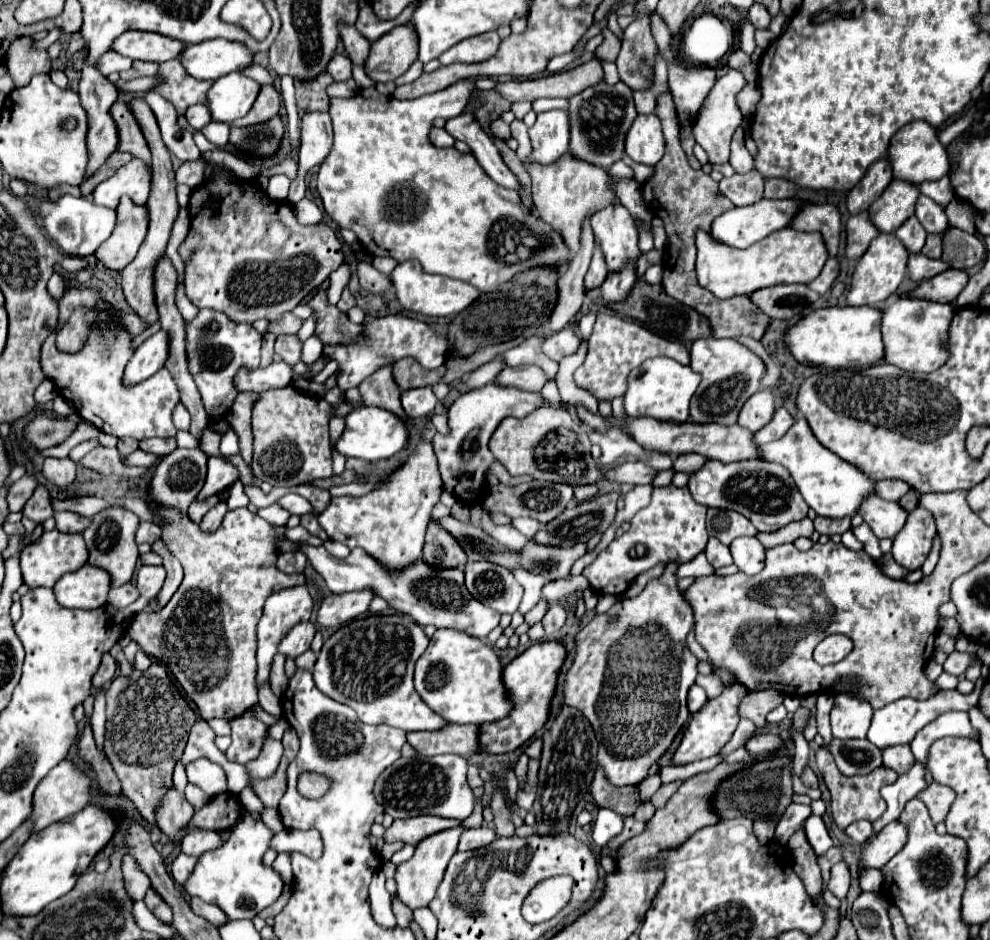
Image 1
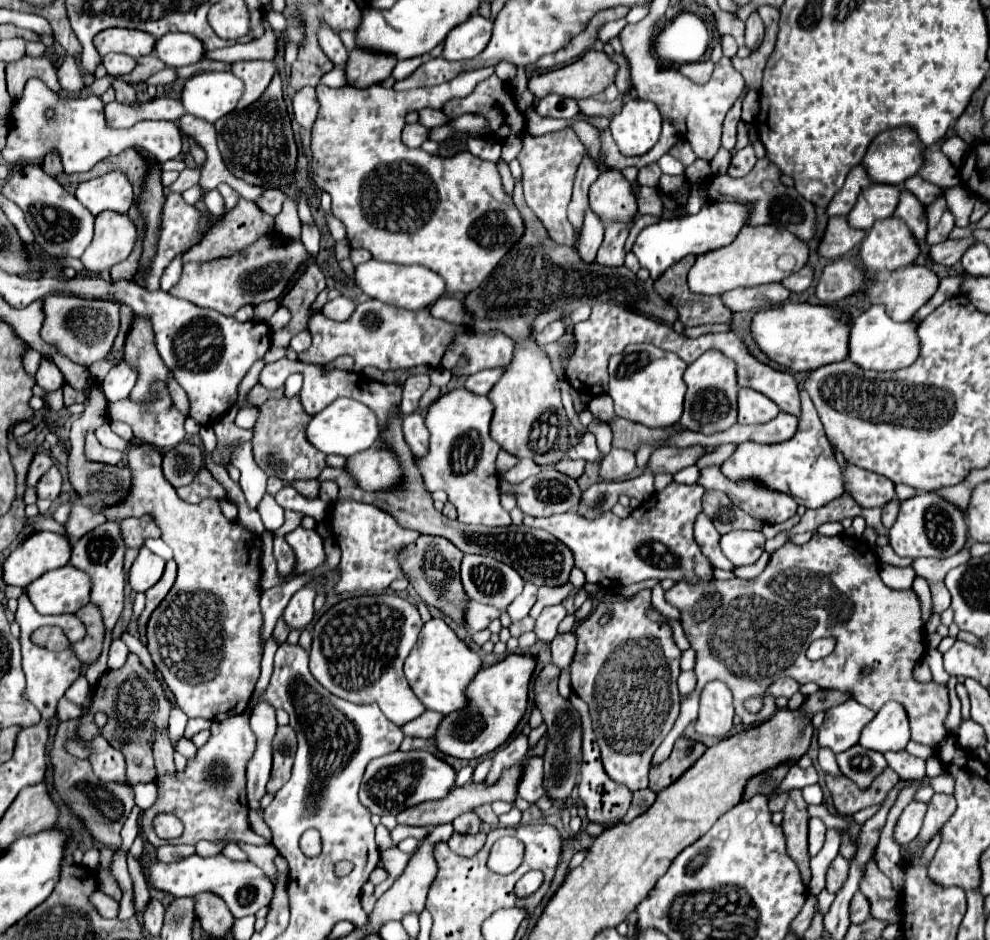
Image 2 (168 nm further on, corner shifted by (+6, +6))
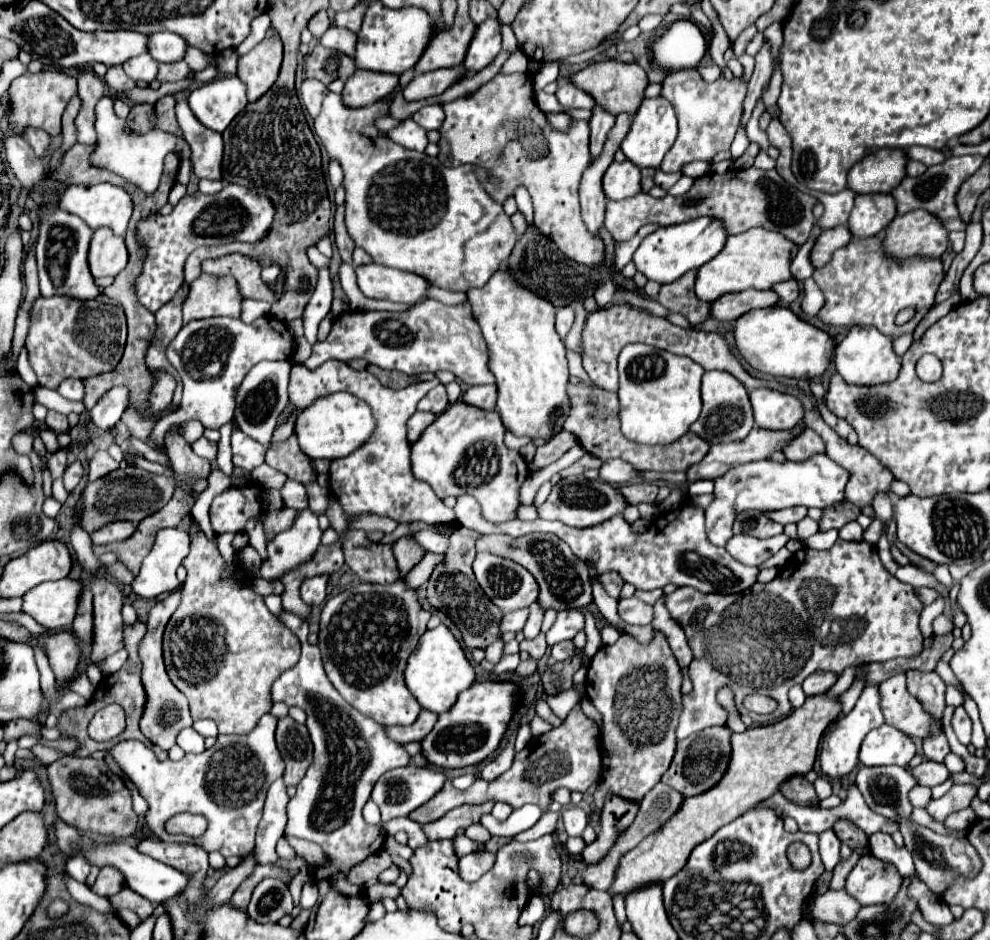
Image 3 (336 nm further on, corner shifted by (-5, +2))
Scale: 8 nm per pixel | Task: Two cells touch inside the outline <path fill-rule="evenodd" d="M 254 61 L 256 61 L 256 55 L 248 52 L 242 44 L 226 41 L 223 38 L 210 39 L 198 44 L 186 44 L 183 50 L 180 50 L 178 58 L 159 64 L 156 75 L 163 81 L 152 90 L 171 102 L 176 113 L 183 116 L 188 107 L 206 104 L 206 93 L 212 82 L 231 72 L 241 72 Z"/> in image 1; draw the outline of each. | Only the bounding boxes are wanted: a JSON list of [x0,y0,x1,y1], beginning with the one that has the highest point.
[[178,38,256,82],[152,58,212,116]]

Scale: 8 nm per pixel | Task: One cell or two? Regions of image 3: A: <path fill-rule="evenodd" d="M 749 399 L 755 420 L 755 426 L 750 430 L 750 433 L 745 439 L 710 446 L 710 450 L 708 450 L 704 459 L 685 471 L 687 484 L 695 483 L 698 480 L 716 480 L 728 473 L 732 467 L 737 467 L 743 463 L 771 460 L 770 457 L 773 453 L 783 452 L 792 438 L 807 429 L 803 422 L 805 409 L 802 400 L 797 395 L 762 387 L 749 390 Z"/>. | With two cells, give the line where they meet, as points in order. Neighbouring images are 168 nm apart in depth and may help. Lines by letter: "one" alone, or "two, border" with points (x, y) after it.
A: two, border (803, 422), (788, 429), (769, 429), (755, 426)

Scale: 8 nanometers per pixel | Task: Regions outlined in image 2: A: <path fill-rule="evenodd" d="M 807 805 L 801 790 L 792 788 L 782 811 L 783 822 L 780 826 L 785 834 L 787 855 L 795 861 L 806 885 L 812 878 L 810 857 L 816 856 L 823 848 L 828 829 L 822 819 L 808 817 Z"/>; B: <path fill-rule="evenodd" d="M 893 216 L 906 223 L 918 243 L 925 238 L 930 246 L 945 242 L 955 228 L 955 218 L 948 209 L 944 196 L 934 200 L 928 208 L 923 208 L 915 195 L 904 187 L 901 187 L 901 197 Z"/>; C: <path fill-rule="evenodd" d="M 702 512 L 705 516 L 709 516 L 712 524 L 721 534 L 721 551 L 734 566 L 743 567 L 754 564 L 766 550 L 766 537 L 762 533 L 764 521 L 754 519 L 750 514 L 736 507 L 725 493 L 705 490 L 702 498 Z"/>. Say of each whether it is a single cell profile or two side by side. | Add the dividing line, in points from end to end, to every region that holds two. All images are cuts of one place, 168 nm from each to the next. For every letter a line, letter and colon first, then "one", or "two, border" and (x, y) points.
A: two, border (809, 817), (807, 822), (807, 851), (810, 856)
B: two, border (926, 208), (927, 226), (925, 237)
C: two, border (761, 530), (733, 529), (721, 536)

